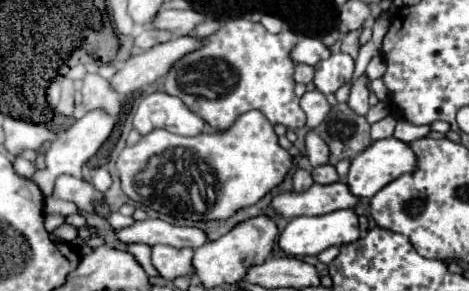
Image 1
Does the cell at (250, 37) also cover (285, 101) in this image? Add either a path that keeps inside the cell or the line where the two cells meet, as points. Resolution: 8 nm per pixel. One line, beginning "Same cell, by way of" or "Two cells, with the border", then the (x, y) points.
Same cell, by way of (254, 86), (272, 92)

